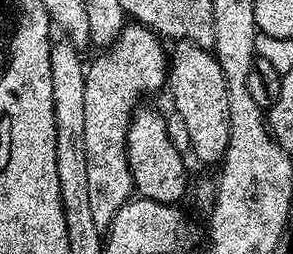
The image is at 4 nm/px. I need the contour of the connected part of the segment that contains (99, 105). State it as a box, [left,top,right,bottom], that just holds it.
[84,22,168,230]

